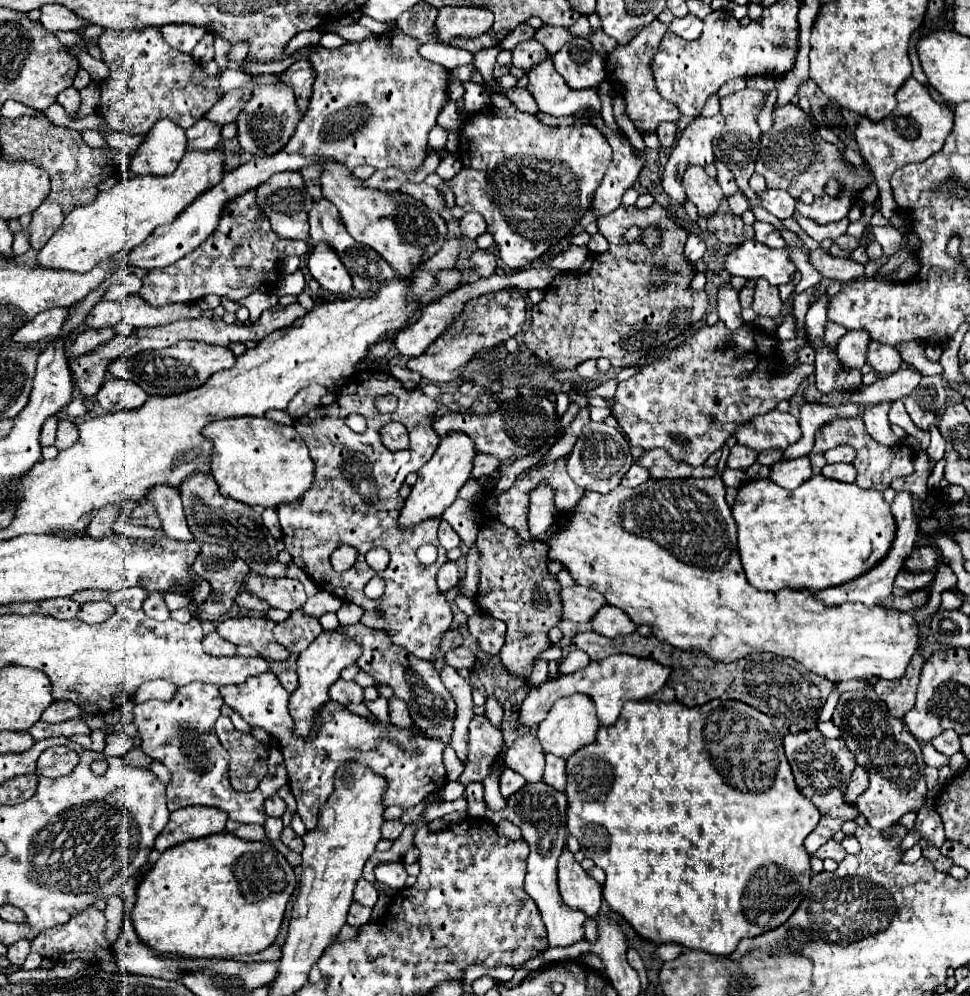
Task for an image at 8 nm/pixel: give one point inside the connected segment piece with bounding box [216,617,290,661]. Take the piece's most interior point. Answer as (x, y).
(255, 631)

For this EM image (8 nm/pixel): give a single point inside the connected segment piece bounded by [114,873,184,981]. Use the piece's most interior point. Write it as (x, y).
(133, 957)

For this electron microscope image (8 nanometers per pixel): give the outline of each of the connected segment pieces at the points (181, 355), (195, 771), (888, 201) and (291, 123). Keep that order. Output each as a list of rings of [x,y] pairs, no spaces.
[[[180,341],[174,347],[162,349],[162,351],[142,351],[140,355],[132,355],[132,357],[118,357],[116,363],[110,363],[108,371],[114,377],[120,379],[128,379],[138,383],[148,395],[178,395],[190,389],[196,389],[200,385],[204,385],[216,371],[222,369],[230,369],[236,363],[236,355],[228,349],[228,347],[218,347],[218,345],[208,345],[208,343],[200,343],[200,341]]]
[[[190,683],[186,687],[178,689],[178,695],[164,703],[164,701],[144,701],[138,703],[134,707],[134,723],[138,727],[140,739],[142,739],[142,751],[146,755],[150,755],[152,759],[160,761],[162,765],[166,765],[172,773],[172,781],[166,787],[166,797],[168,797],[168,811],[176,811],[188,805],[210,805],[210,807],[218,807],[222,811],[228,813],[228,817],[232,821],[238,823],[258,823],[264,825],[266,815],[262,811],[263,803],[270,795],[274,795],[282,785],[288,783],[288,773],[286,773],[286,765],[284,765],[284,757],[280,749],[272,749],[270,753],[270,761],[268,761],[268,775],[260,781],[260,785],[250,791],[250,793],[240,793],[234,791],[230,787],[228,781],[228,755],[226,749],[222,747],[222,743],[218,743],[218,737],[214,733],[214,723],[220,717],[220,707],[222,707],[222,697],[218,687],[214,685],[206,685],[206,683]]]
[[[910,77],[896,93],[896,109],[882,121],[870,121],[866,117],[862,117],[856,125],[856,143],[860,149],[860,155],[864,159],[864,163],[870,167],[876,185],[880,189],[880,213],[886,219],[892,219],[896,209],[894,197],[892,197],[892,189],[890,189],[890,175],[898,169],[904,167],[908,163],[918,163],[928,159],[930,155],[938,153],[944,145],[946,135],[952,131],[952,119],[954,113],[948,105],[936,103],[928,89],[924,85],[920,85],[914,77]]]
[[[286,85],[254,87],[252,97],[248,99],[246,107],[242,107],[242,111],[238,113],[236,139],[244,151],[248,151],[252,155],[268,157],[268,155],[278,153],[282,147],[286,147],[286,143],[294,135],[300,119],[302,119],[302,113],[298,111],[294,91],[290,87],[286,87]]]

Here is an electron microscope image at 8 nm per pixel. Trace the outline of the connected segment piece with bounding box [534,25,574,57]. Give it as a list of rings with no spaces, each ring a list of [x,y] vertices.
[[[542,25],[540,29],[536,29],[534,33],[534,39],[538,43],[542,43],[548,51],[548,55],[556,55],[564,43],[573,39],[572,33],[564,27],[552,27],[552,25]]]

